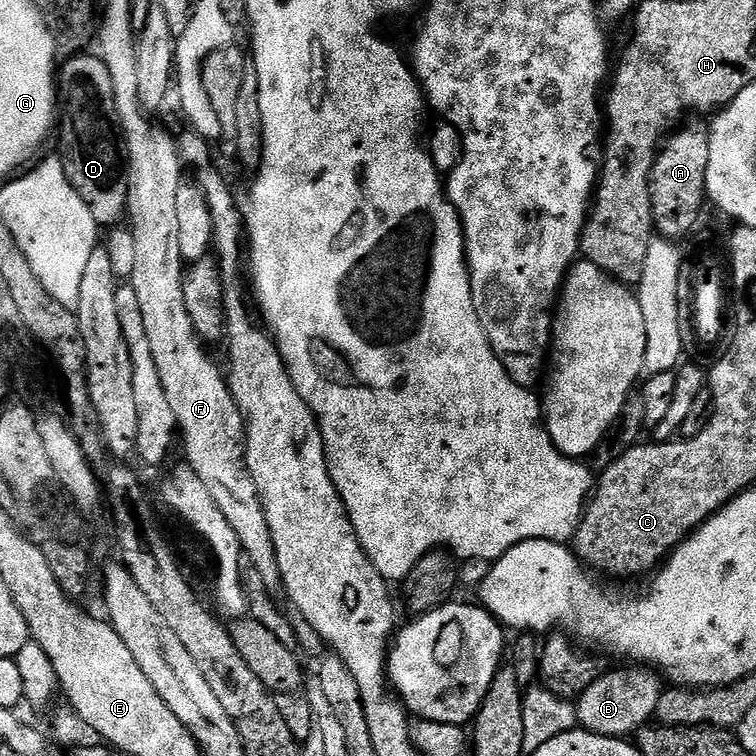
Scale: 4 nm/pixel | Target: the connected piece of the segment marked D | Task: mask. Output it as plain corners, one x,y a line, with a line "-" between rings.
72,54
59,65
56,90
58,93
58,132
60,152
66,178
88,205
97,227
117,227
127,217
128,207
128,147
120,131
120,119
114,106
114,82
110,70
96,54

